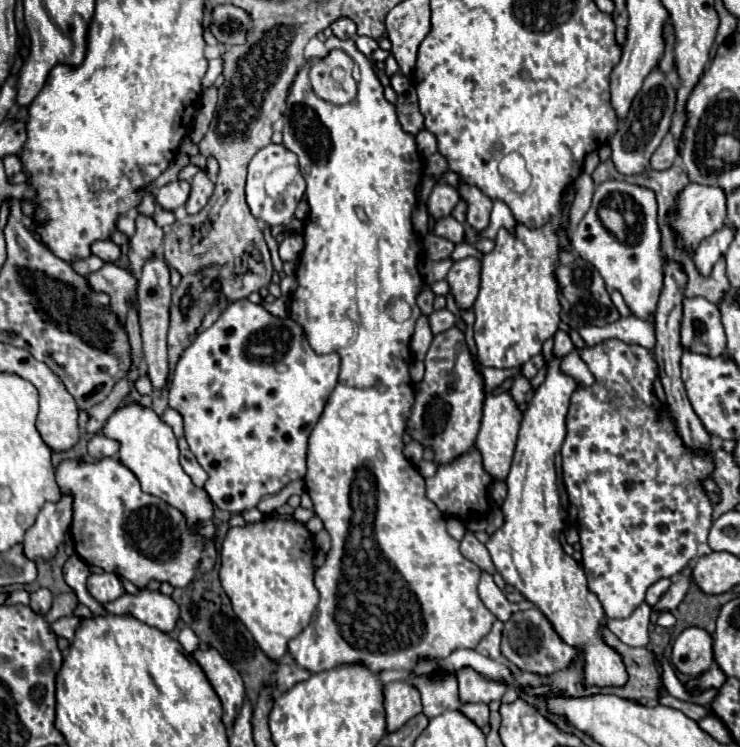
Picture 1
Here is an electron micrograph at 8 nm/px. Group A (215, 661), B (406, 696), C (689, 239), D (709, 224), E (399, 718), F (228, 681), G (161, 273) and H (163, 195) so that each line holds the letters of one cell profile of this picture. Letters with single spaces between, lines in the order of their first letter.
A F
B E
C D
G
H

